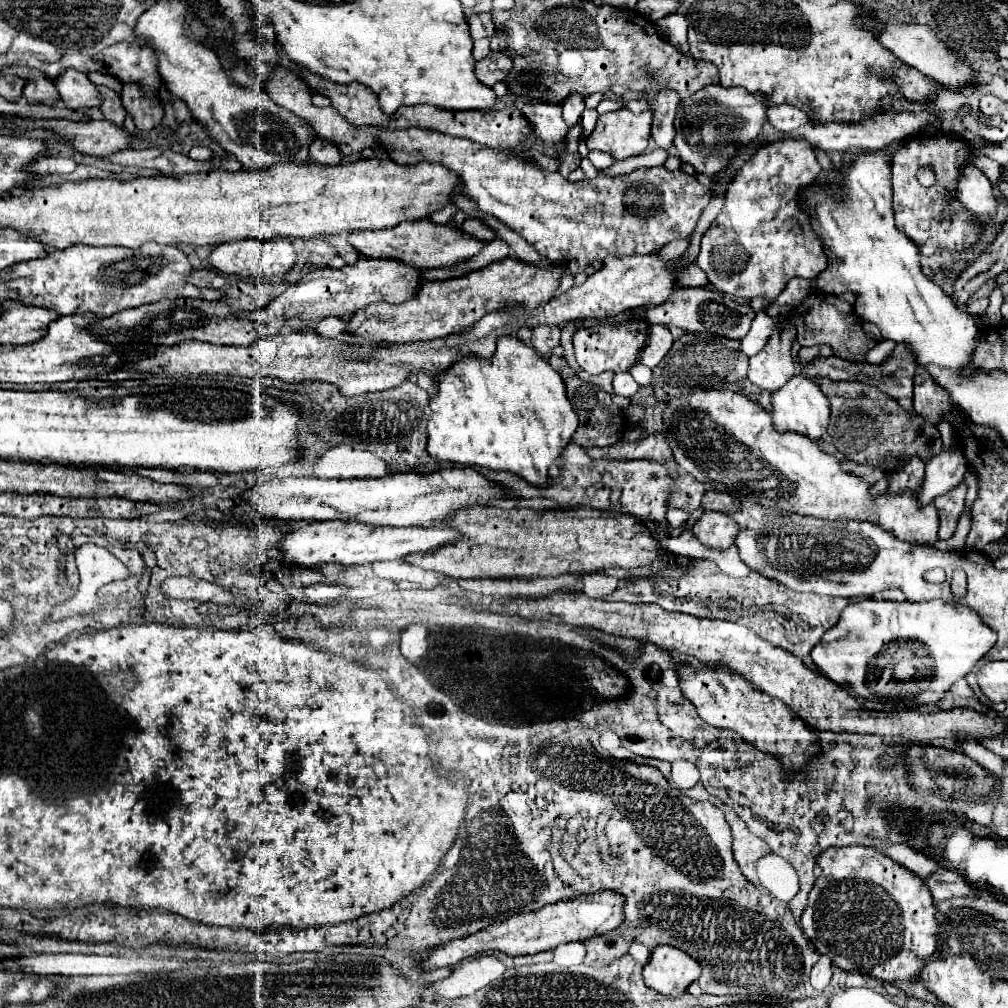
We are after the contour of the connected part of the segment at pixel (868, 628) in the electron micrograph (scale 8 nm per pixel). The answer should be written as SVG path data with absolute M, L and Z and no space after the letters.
M956 570L952 574L952 600L860 600L848 604L838 624L814 646L812 660L832 682L850 688L866 700L884 704L936 704L996 644L996 632L972 608L960 602L964 592L966 576Z

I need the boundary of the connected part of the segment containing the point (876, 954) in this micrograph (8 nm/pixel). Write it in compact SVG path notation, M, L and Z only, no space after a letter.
M844 846L828 848L818 858L820 876L810 892L808 906L802 914L802 928L806 938L814 944L816 952L828 956L834 966L848 972L870 974L878 980L888 982L912 982L920 976L924 964L938 956L944 948L940 922L936 918L936 906L928 886L922 878L888 858L886 854L864 848L864 846Z

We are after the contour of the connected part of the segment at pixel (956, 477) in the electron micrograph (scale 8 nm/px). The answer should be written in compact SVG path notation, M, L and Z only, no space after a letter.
M940 452L926 464L926 474L924 482L920 486L920 492L916 494L918 506L928 506L932 504L938 496L948 494L954 490L966 474L966 460L964 454L958 452Z

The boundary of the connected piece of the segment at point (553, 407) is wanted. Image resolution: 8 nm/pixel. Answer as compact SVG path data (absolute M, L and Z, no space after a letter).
M504 336L498 340L498 348L494 352L492 358L488 360L482 360L482 358L474 358L474 356L466 356L462 358L458 364L454 364L452 368L448 368L446 372L438 374L438 396L430 400L430 408L432 408L432 416L430 416L430 422L428 422L428 446L426 446L426 452L432 456L434 462L458 462L458 464L470 464L470 466L482 466L482 468L488 468L488 470L504 470L504 472L512 472L512 474L518 474L520 478L524 478L528 484L532 486L538 486L538 488L546 488L550 486L550 468L556 464L556 460L562 456L564 448L570 444L572 440L572 434L576 432L578 428L578 414L574 412L568 396L566 396L566 386L564 386L564 380L558 372L552 370L552 366L548 362L544 362L536 350L532 346L526 346L524 342L520 342L518 338L512 338L512 336Z

